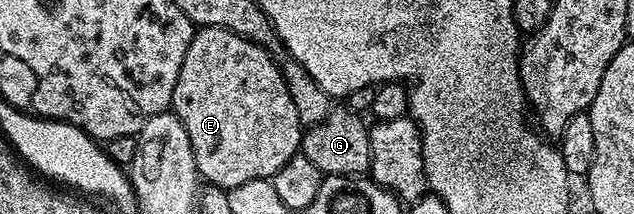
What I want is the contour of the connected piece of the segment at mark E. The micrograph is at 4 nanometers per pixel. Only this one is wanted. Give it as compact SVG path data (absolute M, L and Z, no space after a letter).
M198 27L195 30L188 53L184 53L184 65L180 65L180 77L176 77L176 89L170 102L173 115L184 125L184 133L188 133L199 176L218 188L229 189L257 179L273 180L276 172L293 155L299 154L302 146L304 126L275 56L260 44L227 28Z

